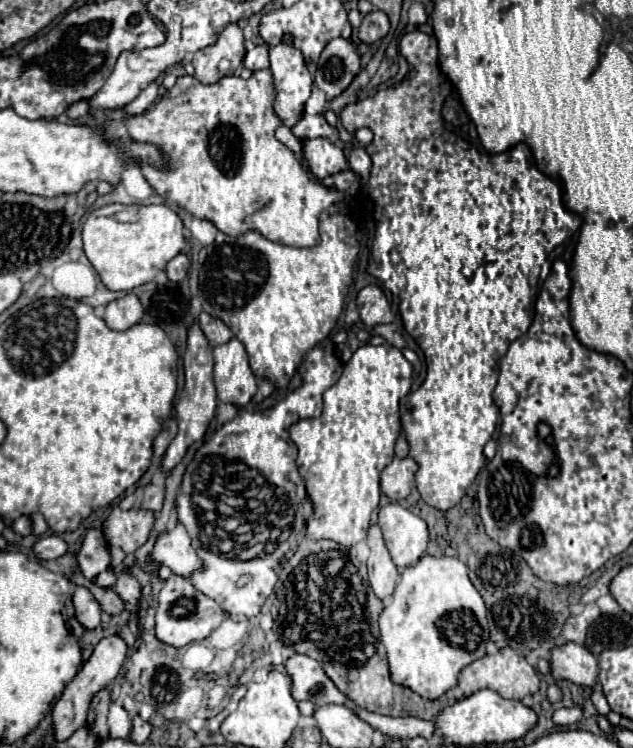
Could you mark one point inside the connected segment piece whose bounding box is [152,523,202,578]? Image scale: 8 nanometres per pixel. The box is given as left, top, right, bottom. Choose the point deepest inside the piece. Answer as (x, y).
(172, 548)

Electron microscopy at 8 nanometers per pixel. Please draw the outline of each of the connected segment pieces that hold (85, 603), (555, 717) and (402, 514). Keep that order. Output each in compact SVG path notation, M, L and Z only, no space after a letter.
M86 587L74 589L72 603L74 603L74 615L84 625L84 629L94 629L96 625L100 625L100 615L102 615L100 603Z
M560 707L560 709L556 709L554 713L552 713L552 721L556 723L556 725L572 725L572 723L576 723L583 716L584 709L583 707Z
M388 503L378 511L378 525L396 567L414 565L426 551L426 521L398 503Z

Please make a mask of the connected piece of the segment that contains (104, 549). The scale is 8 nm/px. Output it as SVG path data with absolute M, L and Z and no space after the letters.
M92 529L86 535L84 545L78 551L78 565L86 579L94 579L98 573L102 573L110 567L108 545L106 545L106 539L100 529Z

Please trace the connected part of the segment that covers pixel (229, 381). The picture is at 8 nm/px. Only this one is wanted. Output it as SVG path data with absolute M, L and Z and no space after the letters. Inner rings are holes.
M232 337L228 343L214 347L212 353L218 399L238 407L248 405L258 389L258 379L248 365L244 345L236 337Z

